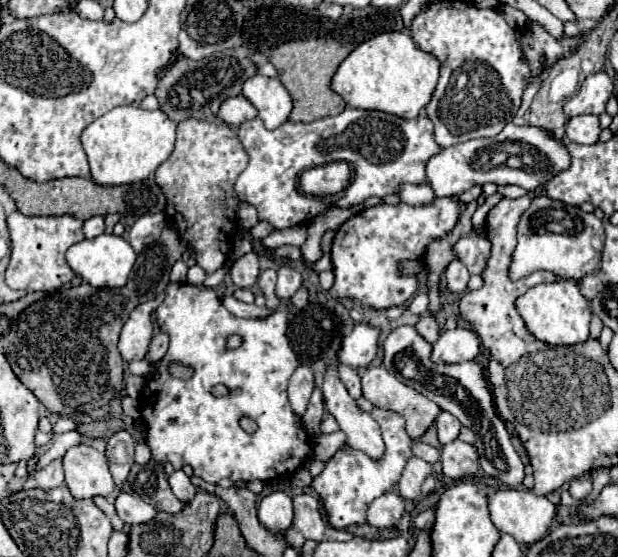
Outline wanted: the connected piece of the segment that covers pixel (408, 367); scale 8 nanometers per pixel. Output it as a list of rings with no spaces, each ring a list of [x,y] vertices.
[[[409,325],[397,327],[395,331],[391,331],[391,335],[383,343],[383,365],[401,383],[417,389],[427,399],[435,401],[443,411],[453,413],[461,421],[461,425],[465,425],[467,429],[471,429],[475,433],[475,437],[477,437],[475,449],[479,453],[479,463],[481,463],[481,469],[489,477],[495,477],[511,487],[521,485],[525,467],[523,467],[517,451],[513,449],[505,423],[501,421],[501,417],[495,411],[489,383],[485,377],[485,369],[475,359],[465,361],[465,363],[453,363],[453,365],[449,365],[449,363],[437,365],[431,361],[431,349],[433,349],[433,345],[429,341],[425,341],[417,333],[415,327],[409,327]]]

